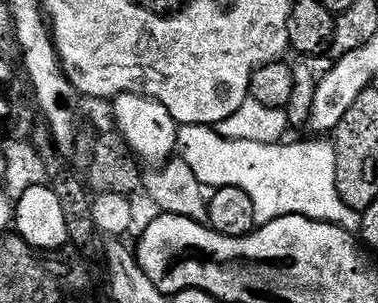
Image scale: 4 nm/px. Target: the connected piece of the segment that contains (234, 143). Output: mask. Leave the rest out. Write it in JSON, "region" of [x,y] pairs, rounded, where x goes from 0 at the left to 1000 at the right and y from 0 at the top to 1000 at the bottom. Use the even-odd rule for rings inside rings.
{"region":[[[474,413],[466,495],[497,554],[519,568],[537,617],[646,620],[646,634],[667,647],[685,736],[701,739],[780,706],[873,733],[929,766],[955,762],[958,706],[921,686],[921,673],[899,660],[899,634],[889,620],[889,502],[881,465],[831,465],[841,469],[677,475],[656,462],[582,455],[563,416]]]}

